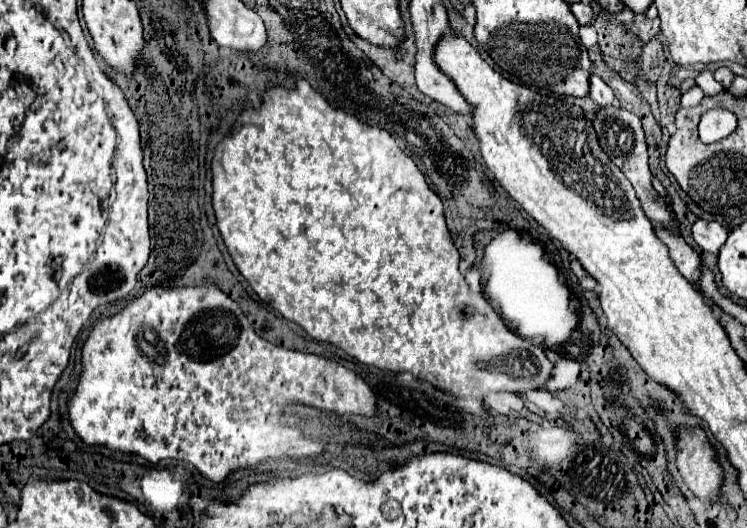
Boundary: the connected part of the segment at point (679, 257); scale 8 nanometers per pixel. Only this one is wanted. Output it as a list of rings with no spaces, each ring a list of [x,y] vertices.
[[[652,223],[652,225],[657,231],[659,239],[669,247],[669,255],[671,255],[675,267],[689,279],[689,283],[697,285],[701,279],[701,265],[703,265],[697,251],[691,245],[687,245],[683,241],[683,237],[671,235],[671,231],[665,229],[660,223]]]

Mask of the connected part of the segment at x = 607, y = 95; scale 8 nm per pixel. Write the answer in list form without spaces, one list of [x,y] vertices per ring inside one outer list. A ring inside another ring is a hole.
[[[591,75],[591,93],[589,97],[599,105],[599,107],[609,107],[613,105],[615,101],[615,95],[613,95],[613,89],[597,75]]]

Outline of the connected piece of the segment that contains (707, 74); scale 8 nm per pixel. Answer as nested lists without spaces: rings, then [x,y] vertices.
[[[703,71],[701,73],[701,89],[705,95],[717,95],[717,93],[723,93],[725,87],[721,87],[715,79],[713,79],[713,73],[711,71]]]

